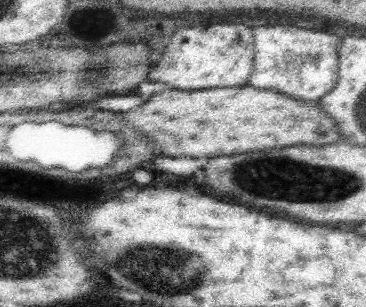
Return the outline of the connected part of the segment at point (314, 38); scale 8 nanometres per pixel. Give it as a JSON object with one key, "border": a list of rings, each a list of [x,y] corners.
{"border":[[[295,26],[253,28],[255,62],[249,86],[275,90],[295,102],[317,102],[337,80],[337,36],[301,30]]]}

